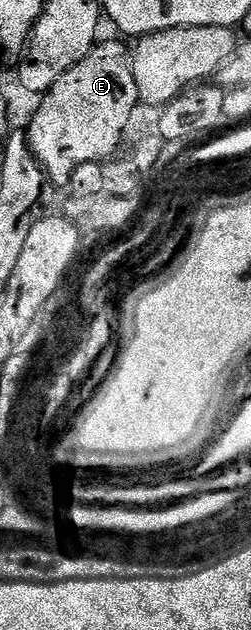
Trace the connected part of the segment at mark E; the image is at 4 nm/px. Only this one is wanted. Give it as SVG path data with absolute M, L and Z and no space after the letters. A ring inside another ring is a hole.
M118 38L107 39L96 42L95 48L65 77L60 77L57 85L49 89L38 100L39 108L35 111L35 116L31 119L31 124L25 127L27 133L27 144L31 146L31 152L35 159L43 167L43 172L52 184L67 185L73 173L81 165L90 162L102 164L110 160L116 154L115 150L119 147L119 142L123 139L123 134L127 131L127 126L131 123L131 114L135 107L140 106L139 94L137 93L137 81L133 77L133 65L131 64L131 51Z

